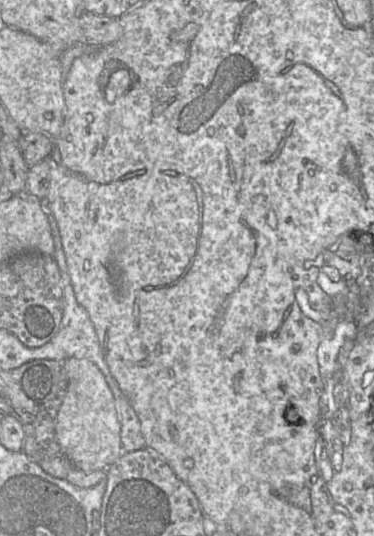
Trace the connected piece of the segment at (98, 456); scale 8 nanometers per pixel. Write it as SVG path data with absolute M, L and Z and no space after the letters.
M85 358L64 361L67 391L59 408L56 440L70 462L82 471L106 470L124 454L115 398L99 368Z

